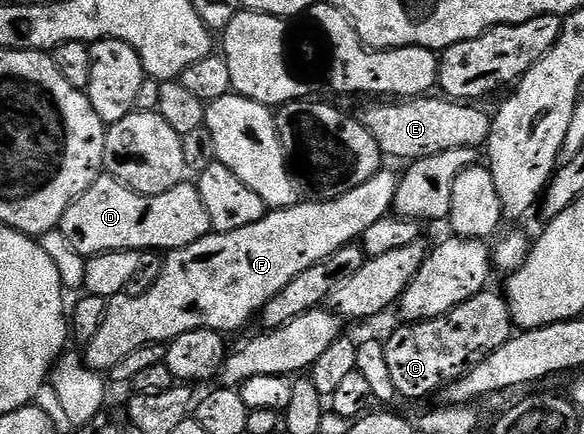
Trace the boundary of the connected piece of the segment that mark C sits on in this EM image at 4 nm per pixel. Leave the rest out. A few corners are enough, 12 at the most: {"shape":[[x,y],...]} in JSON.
{"shape":[[501,292],[399,324],[384,359],[399,398],[437,394],[504,347]]}

